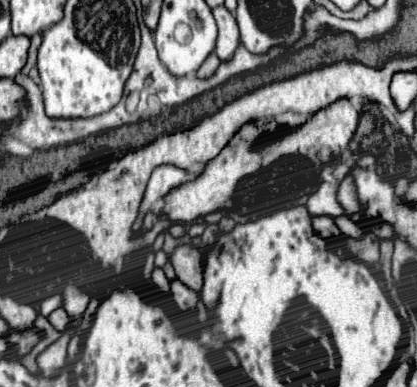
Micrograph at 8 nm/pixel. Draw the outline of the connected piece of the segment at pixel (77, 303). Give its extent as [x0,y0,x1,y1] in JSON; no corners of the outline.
[63,285,89,321]

